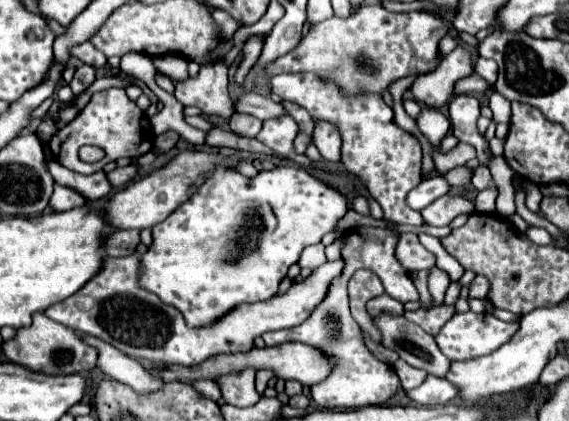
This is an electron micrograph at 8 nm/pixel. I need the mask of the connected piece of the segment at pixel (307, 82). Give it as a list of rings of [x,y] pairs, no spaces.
[[[311,73],[275,75],[271,79],[271,93],[305,107],[313,119],[327,119],[339,127],[343,139],[341,163],[369,189],[369,195],[379,201],[387,221],[423,225],[421,213],[405,205],[407,193],[421,181],[421,145],[415,137],[395,125],[393,111],[381,95],[343,95],[333,83]]]

